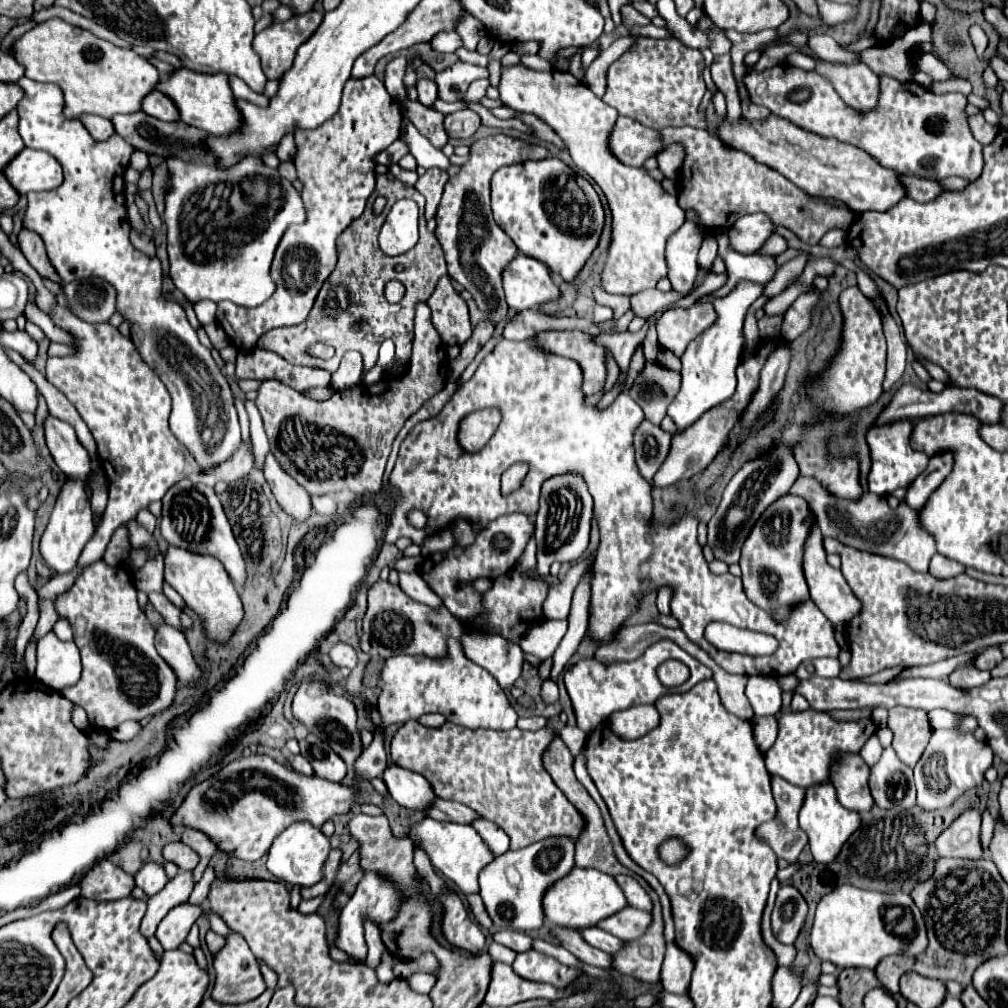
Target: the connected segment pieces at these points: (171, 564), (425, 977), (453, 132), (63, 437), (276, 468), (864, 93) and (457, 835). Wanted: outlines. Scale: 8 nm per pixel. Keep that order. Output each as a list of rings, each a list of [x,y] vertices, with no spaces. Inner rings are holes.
[[[169,546],[169,550],[165,552],[165,580],[181,594],[185,606],[189,606],[199,616],[207,640],[229,640],[229,634],[237,630],[237,622],[241,622],[245,612],[241,606],[241,598],[219,560],[215,560],[213,556],[201,556],[181,550],[177,546]]]
[[[413,974],[413,976],[405,978],[405,980],[407,980],[407,984],[409,984],[413,990],[425,992],[425,994],[429,994],[431,988],[435,986],[435,982],[437,982],[437,978],[431,976],[431,974]]]
[[[461,110],[445,116],[445,130],[449,138],[465,140],[473,138],[473,134],[481,128],[481,116],[475,110]]]
[[[53,416],[45,420],[45,440],[59,470],[73,480],[87,482],[91,474],[91,456],[79,444],[73,426]]]
[[[273,454],[267,456],[263,472],[265,472],[265,480],[267,480],[275,500],[289,516],[293,516],[295,522],[305,522],[309,516],[313,516],[313,506],[311,506],[309,494],[279,466],[279,462],[273,458]]]
[[[815,58],[815,72],[827,78],[841,100],[857,112],[869,112],[877,106],[881,80],[869,66],[843,66]]]
[[[423,818],[417,822],[411,832],[411,840],[421,844],[425,852],[429,854],[429,860],[435,868],[441,870],[441,874],[451,880],[463,894],[479,894],[479,884],[477,876],[479,872],[493,862],[493,854],[489,854],[489,848],[485,846],[483,838],[473,830],[473,826],[463,826],[463,824],[453,824],[453,822],[439,822],[433,818]]]

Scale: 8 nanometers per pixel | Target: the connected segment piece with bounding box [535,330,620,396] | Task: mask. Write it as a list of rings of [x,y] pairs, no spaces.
[[[549,330],[549,332],[537,334],[535,338],[537,338],[537,342],[541,342],[541,346],[547,352],[569,356],[569,358],[573,358],[573,360],[577,360],[581,364],[581,368],[583,368],[583,394],[585,396],[591,396],[591,394],[599,392],[603,386],[604,393],[608,392],[617,381],[620,368],[611,351],[605,346],[597,344],[591,334],[581,332],[581,330]]]

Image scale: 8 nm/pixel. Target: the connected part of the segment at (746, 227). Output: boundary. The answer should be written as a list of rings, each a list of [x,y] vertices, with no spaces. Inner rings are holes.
[[[757,212],[739,218],[731,228],[729,228],[729,246],[741,254],[753,254],[765,238],[773,232],[773,224],[767,214]]]

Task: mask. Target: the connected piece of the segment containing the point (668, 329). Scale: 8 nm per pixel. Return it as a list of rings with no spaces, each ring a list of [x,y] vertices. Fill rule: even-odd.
[[[711,302],[693,304],[691,308],[669,308],[657,320],[659,344],[681,356],[687,344],[709,328],[715,318],[717,314]]]

